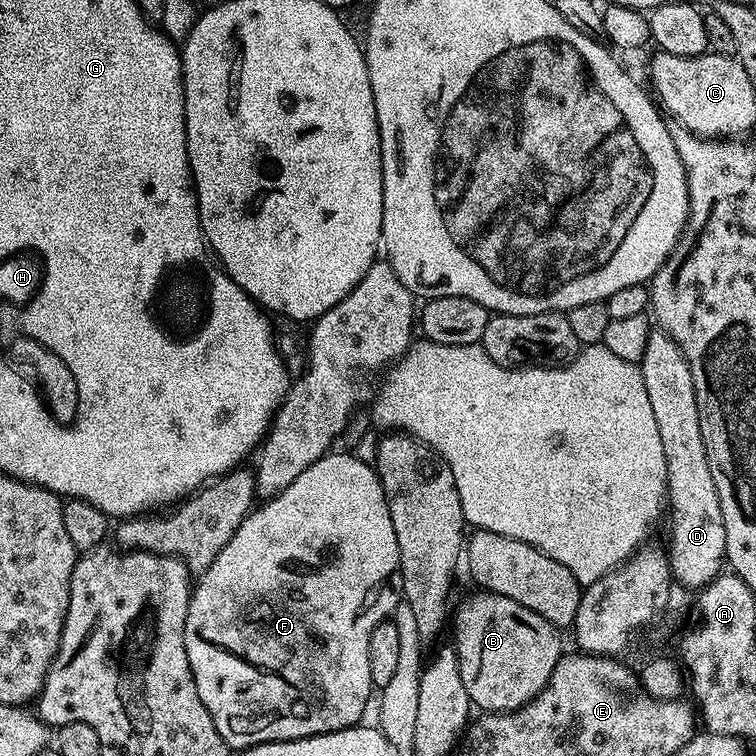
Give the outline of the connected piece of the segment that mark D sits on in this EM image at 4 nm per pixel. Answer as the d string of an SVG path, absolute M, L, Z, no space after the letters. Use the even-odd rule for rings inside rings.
M663 330L653 331L652 337L646 342L646 354L638 365L642 374L642 382L646 382L646 392L650 394L650 410L654 410L654 422L658 422L658 434L662 434L662 446L666 454L666 468L668 470L668 501L672 512L672 548L670 547L670 563L672 565L672 575L675 583L680 584L684 588L693 588L699 590L707 586L707 584L718 575L721 575L722 569L726 564L726 526L722 516L722 506L718 498L718 486L714 482L714 474L710 470L710 462L706 458L706 446L702 442L702 426L700 425L700 415L698 414L698 398L694 390L694 378L690 374L690 366L686 362L686 358L682 354L682 350L668 337L667 332Z

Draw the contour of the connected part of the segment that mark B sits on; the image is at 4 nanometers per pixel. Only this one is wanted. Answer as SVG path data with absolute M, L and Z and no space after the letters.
M483 590L477 591L477 596L472 596L464 605L461 606L457 616L455 613L454 622L456 620L456 641L454 647L456 650L456 657L460 659L460 673L462 674L462 682L466 686L468 696L472 699L473 705L477 709L483 710L485 713L490 712L516 712L518 709L529 704L536 698L541 690L550 682L550 678L554 674L554 670L558 666L562 655L560 649L560 636L555 624L551 624L546 618L542 618L542 614L534 614L534 610L530 610L526 606L522 606L518 602L514 602L514 598L506 598L502 594L494 594L493 592L485 592Z

